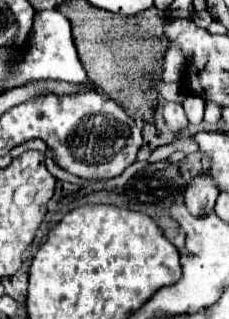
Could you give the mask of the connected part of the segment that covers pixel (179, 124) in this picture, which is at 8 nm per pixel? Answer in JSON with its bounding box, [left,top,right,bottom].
[162,103,188,131]

